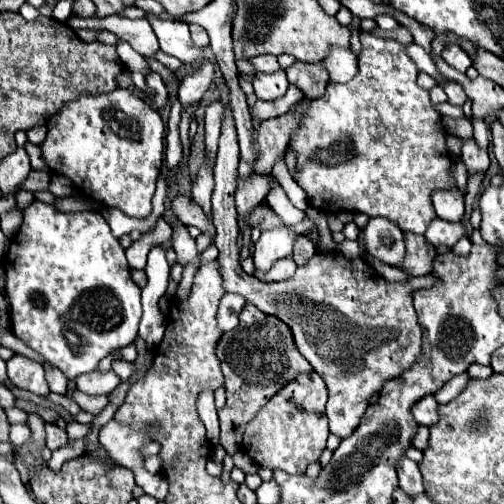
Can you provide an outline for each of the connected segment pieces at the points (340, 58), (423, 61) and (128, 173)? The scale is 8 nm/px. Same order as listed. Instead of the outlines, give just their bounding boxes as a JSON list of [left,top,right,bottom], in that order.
[[325,47,357,83],[407,45,447,85],[39,89,165,219]]

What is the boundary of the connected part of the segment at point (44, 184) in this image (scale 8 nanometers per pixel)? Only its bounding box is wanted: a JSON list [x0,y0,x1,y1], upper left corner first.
[23,171,51,191]

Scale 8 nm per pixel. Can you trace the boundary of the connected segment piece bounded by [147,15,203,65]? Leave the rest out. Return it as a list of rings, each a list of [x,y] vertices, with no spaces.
[[[155,15],[147,17],[147,21],[151,23],[151,27],[159,39],[159,45],[165,53],[177,57],[181,63],[187,63],[187,65],[201,65],[203,63],[203,49],[197,49],[191,43],[187,23],[165,21]]]

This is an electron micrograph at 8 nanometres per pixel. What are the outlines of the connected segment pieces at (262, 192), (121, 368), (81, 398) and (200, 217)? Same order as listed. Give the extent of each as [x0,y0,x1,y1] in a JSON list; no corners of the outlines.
[[235,175,269,221],[112,360,136,384],[66,389,108,415],[169,195,215,233]]

